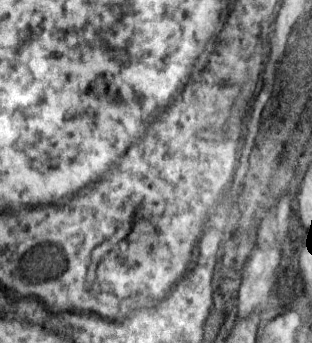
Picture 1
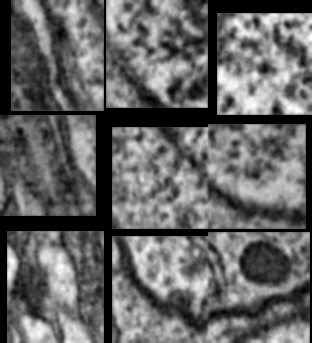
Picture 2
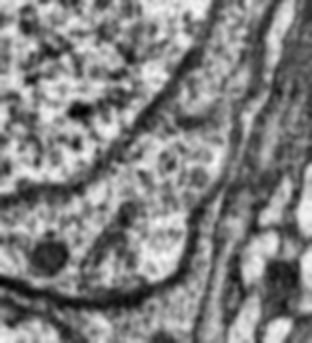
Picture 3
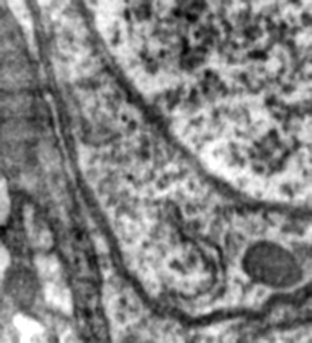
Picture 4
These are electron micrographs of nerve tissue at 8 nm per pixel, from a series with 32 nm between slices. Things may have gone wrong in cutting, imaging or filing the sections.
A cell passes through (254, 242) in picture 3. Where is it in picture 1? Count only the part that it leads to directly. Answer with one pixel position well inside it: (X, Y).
(258, 273)

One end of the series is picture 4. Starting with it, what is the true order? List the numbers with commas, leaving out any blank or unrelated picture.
4, 1, 2, 3

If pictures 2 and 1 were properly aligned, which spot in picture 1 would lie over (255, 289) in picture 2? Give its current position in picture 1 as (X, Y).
(54, 286)

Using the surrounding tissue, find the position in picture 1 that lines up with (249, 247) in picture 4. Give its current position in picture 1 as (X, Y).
(62, 247)

